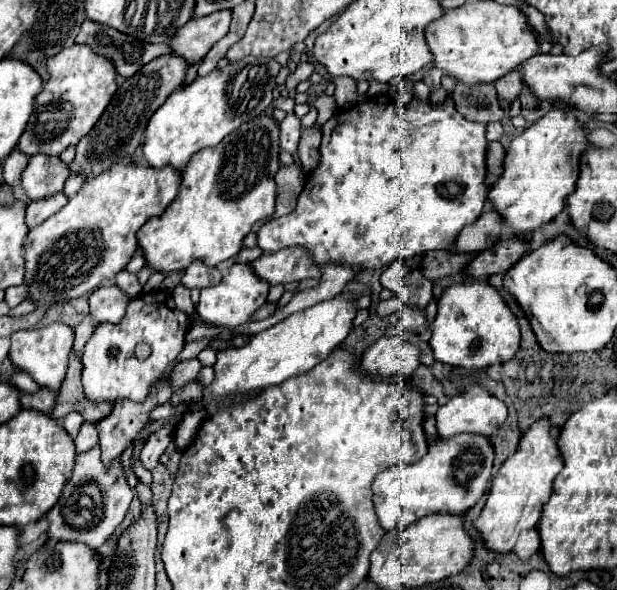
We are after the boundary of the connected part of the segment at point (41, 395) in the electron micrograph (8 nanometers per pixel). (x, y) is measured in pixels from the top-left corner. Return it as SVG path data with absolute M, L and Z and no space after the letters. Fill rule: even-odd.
M43 387L39 389L39 393L35 393L35 395L27 395L27 393L23 393L21 395L21 403L23 403L23 407L27 409L37 409L37 411L43 411L43 413L51 413L53 411L53 407L55 407L55 401L57 401L57 397L59 397L59 393L57 391L45 391Z

